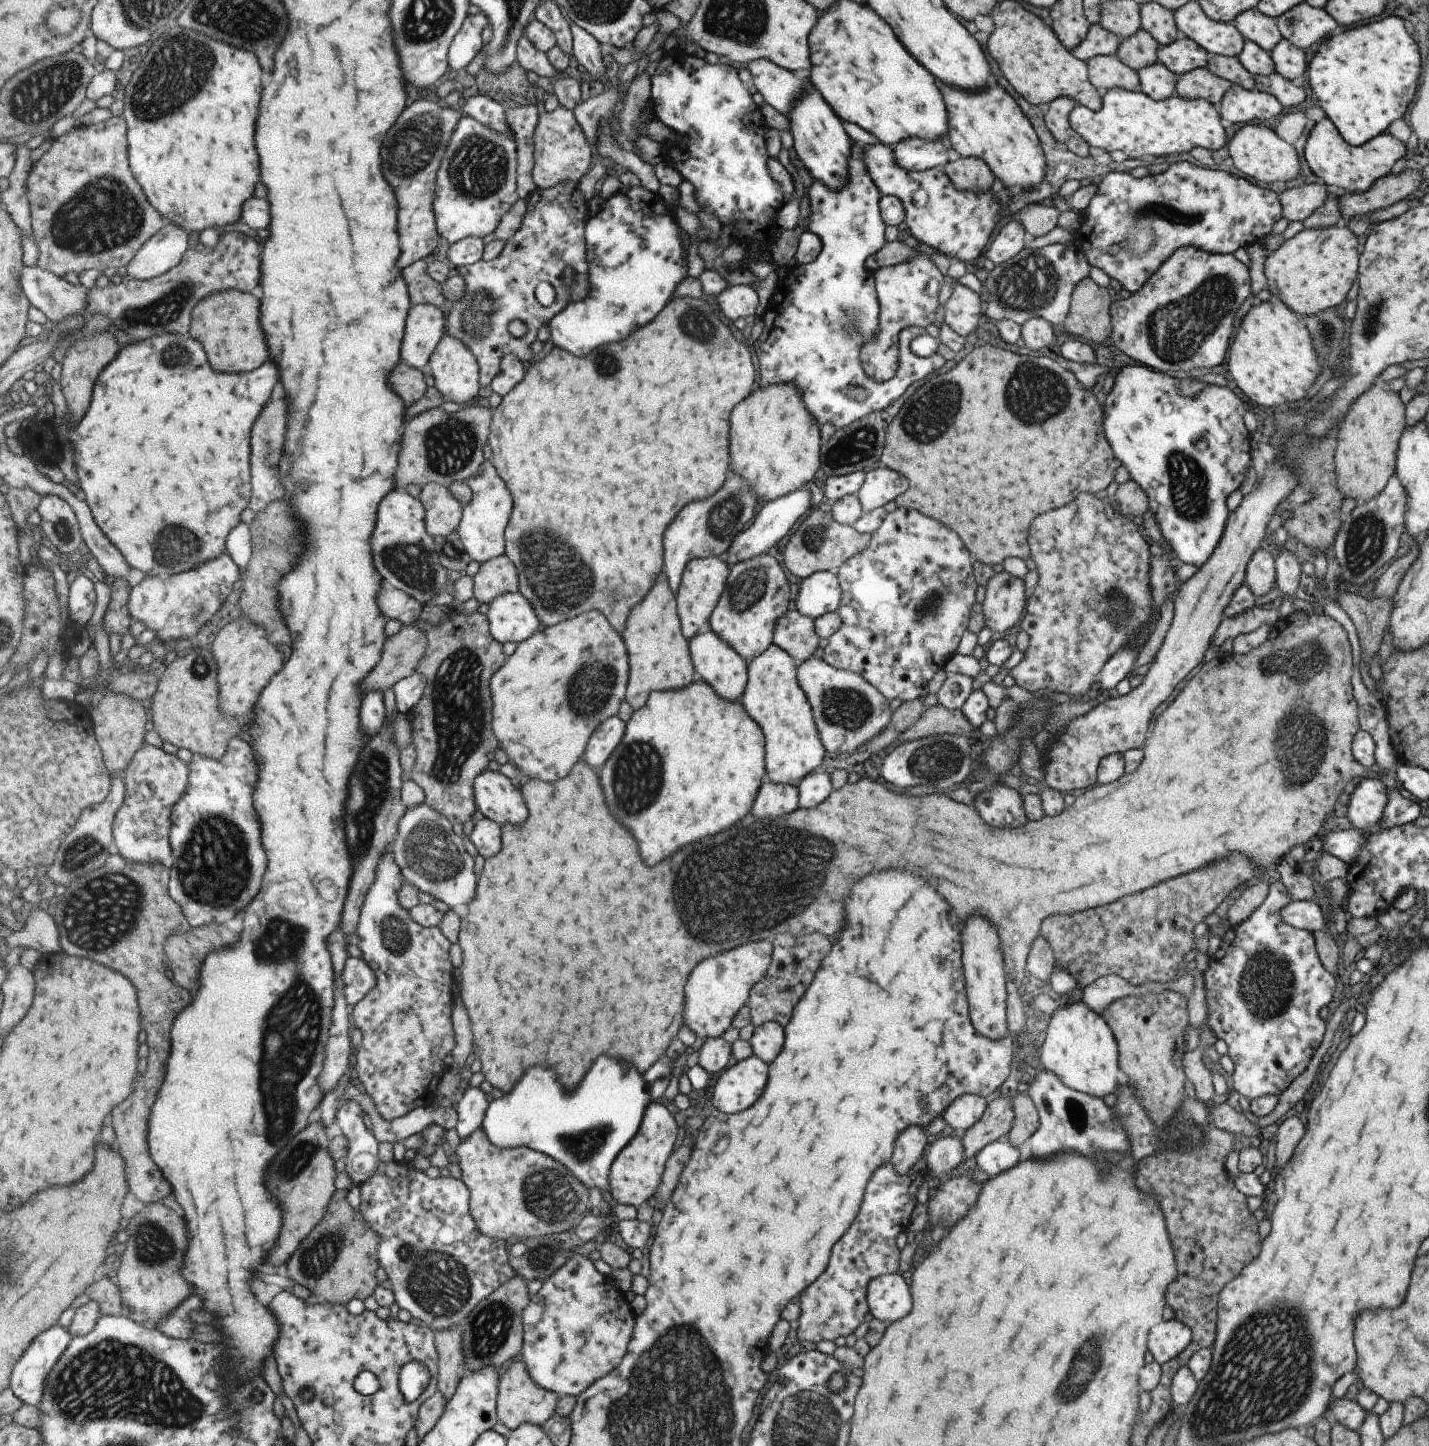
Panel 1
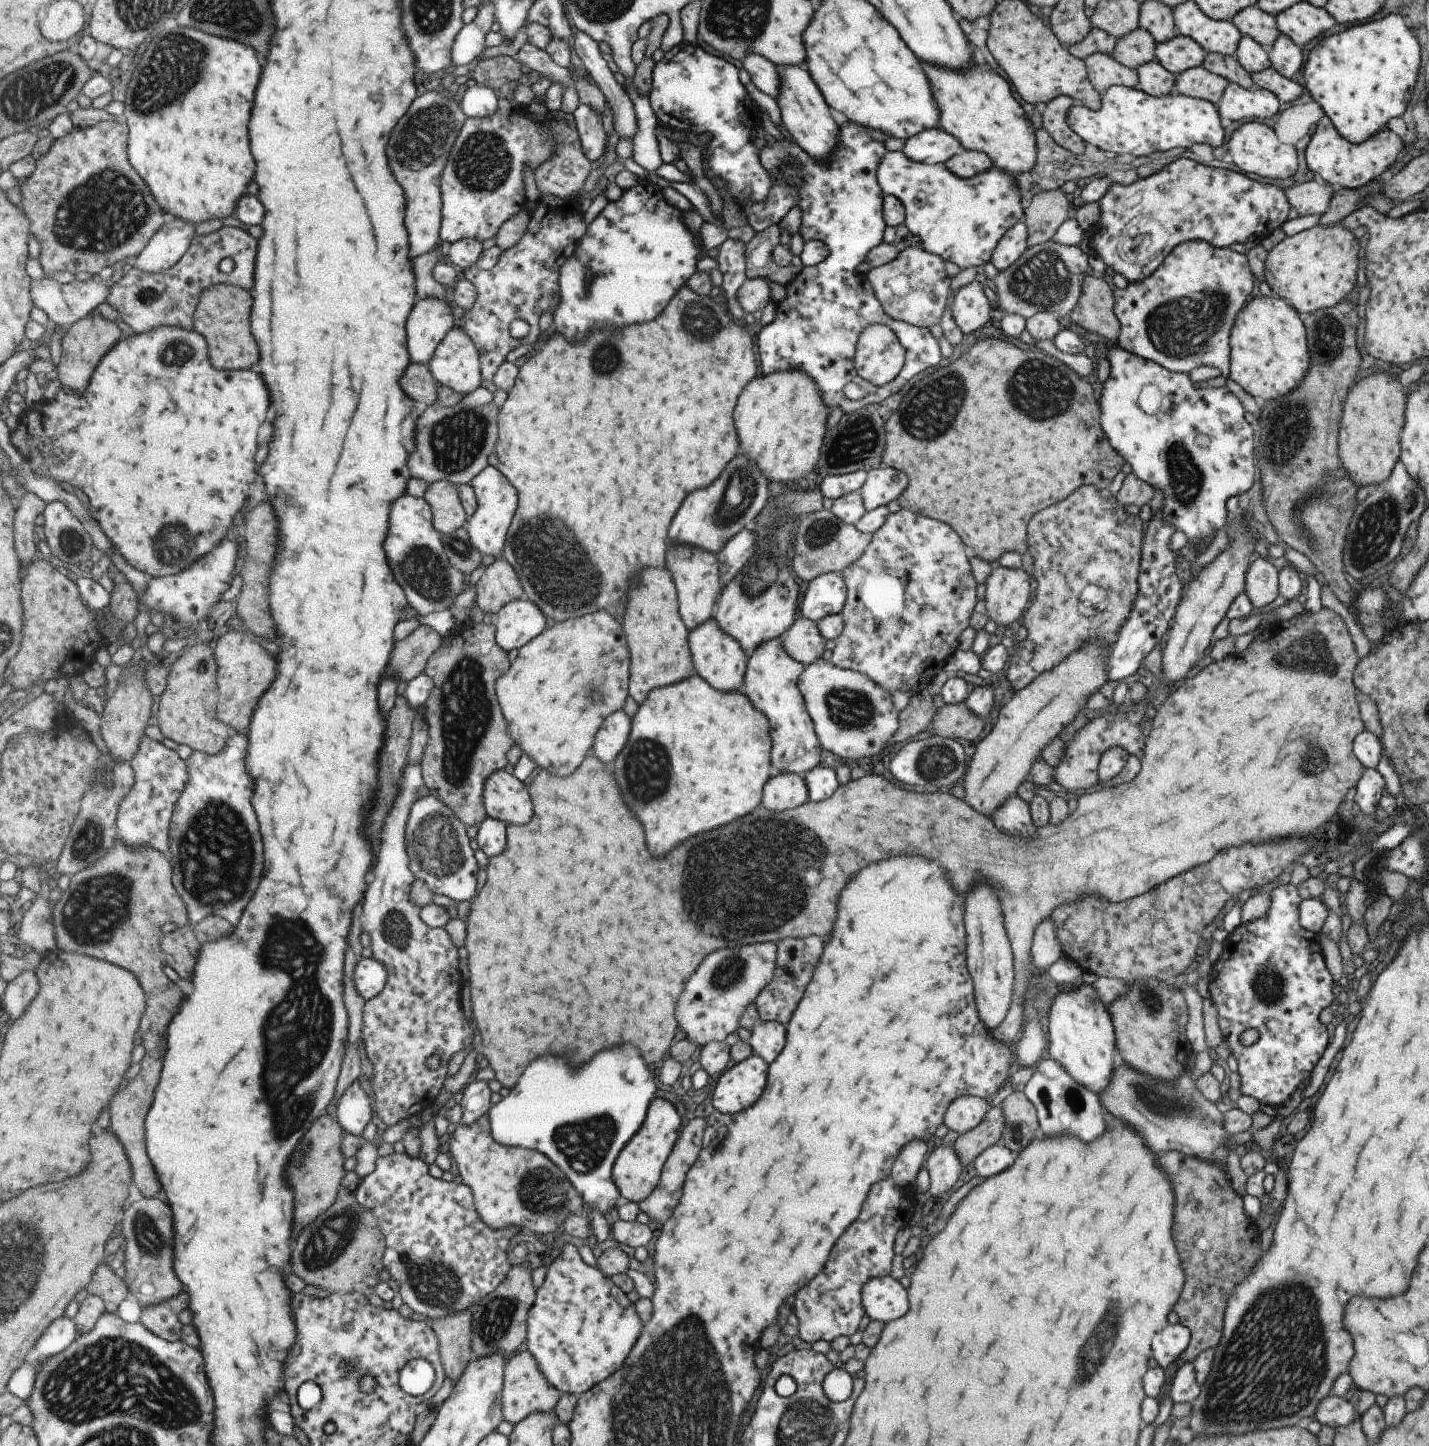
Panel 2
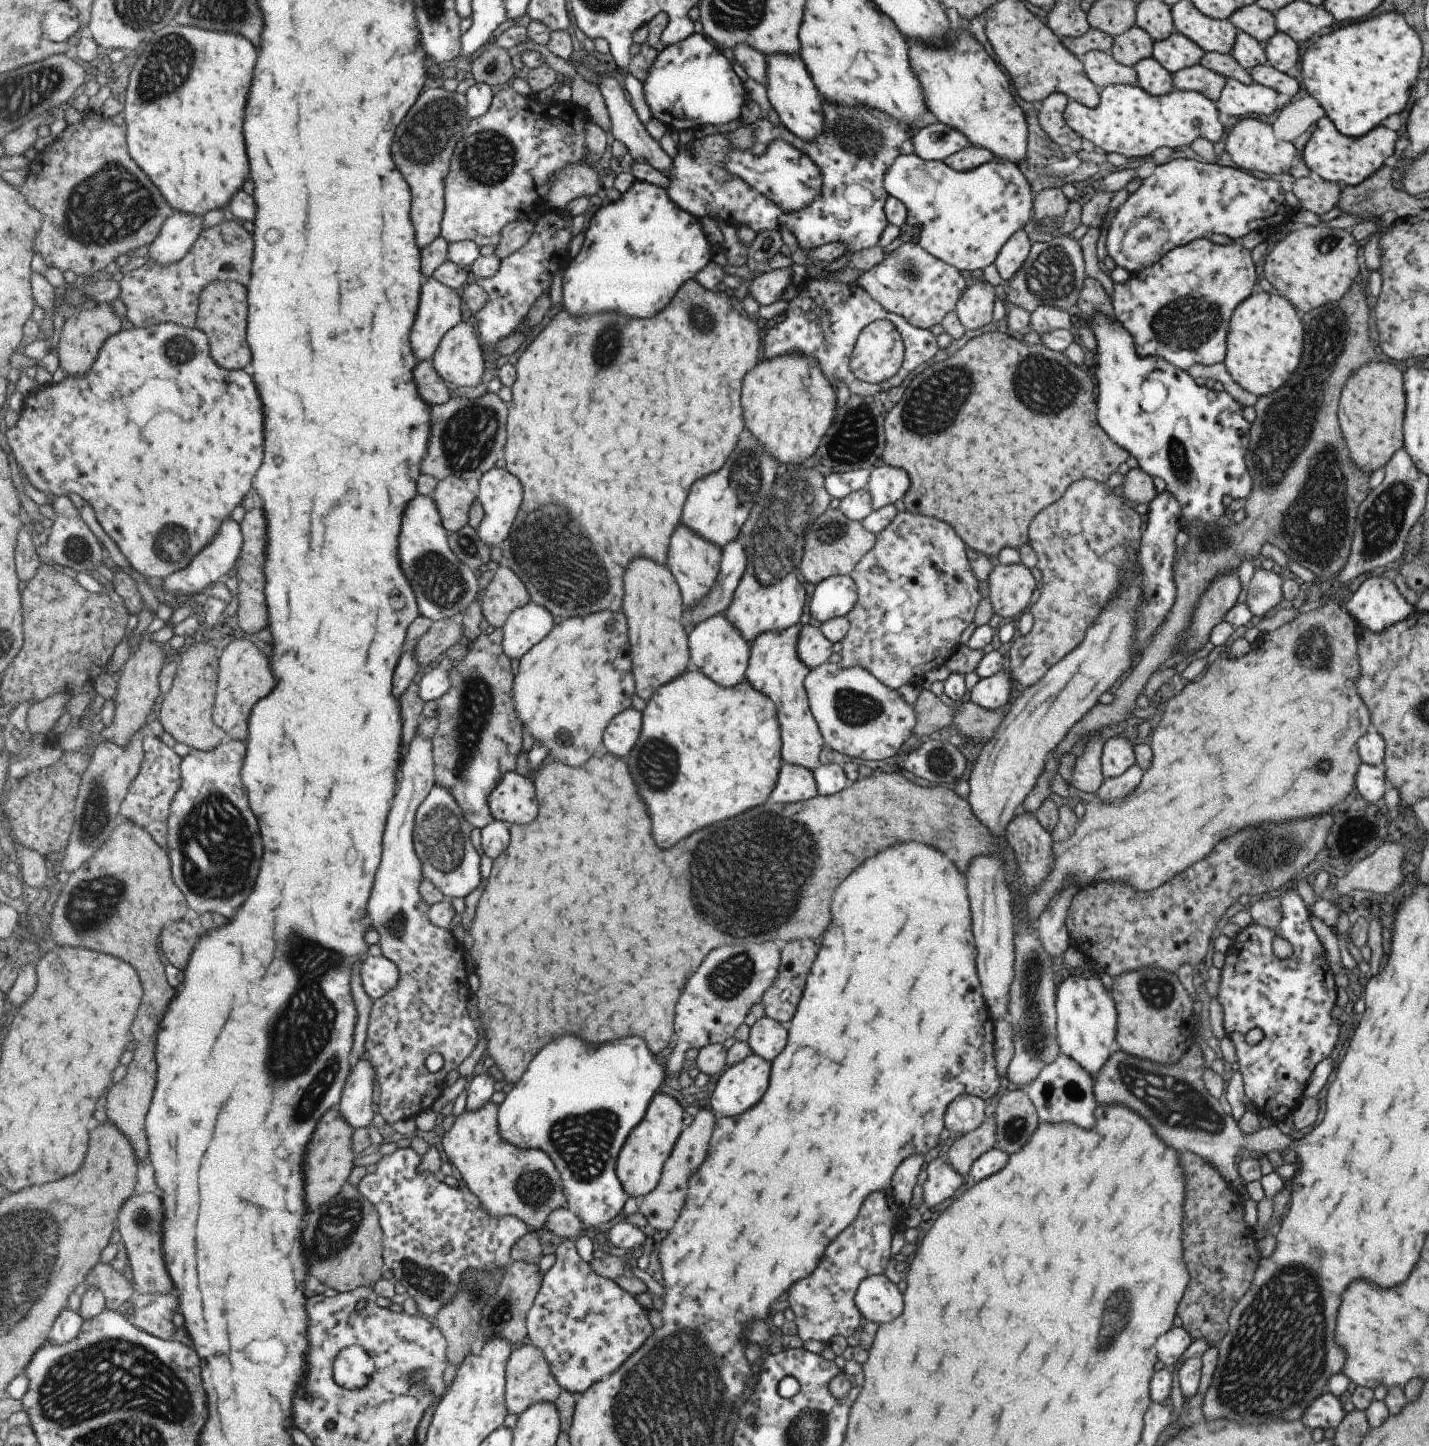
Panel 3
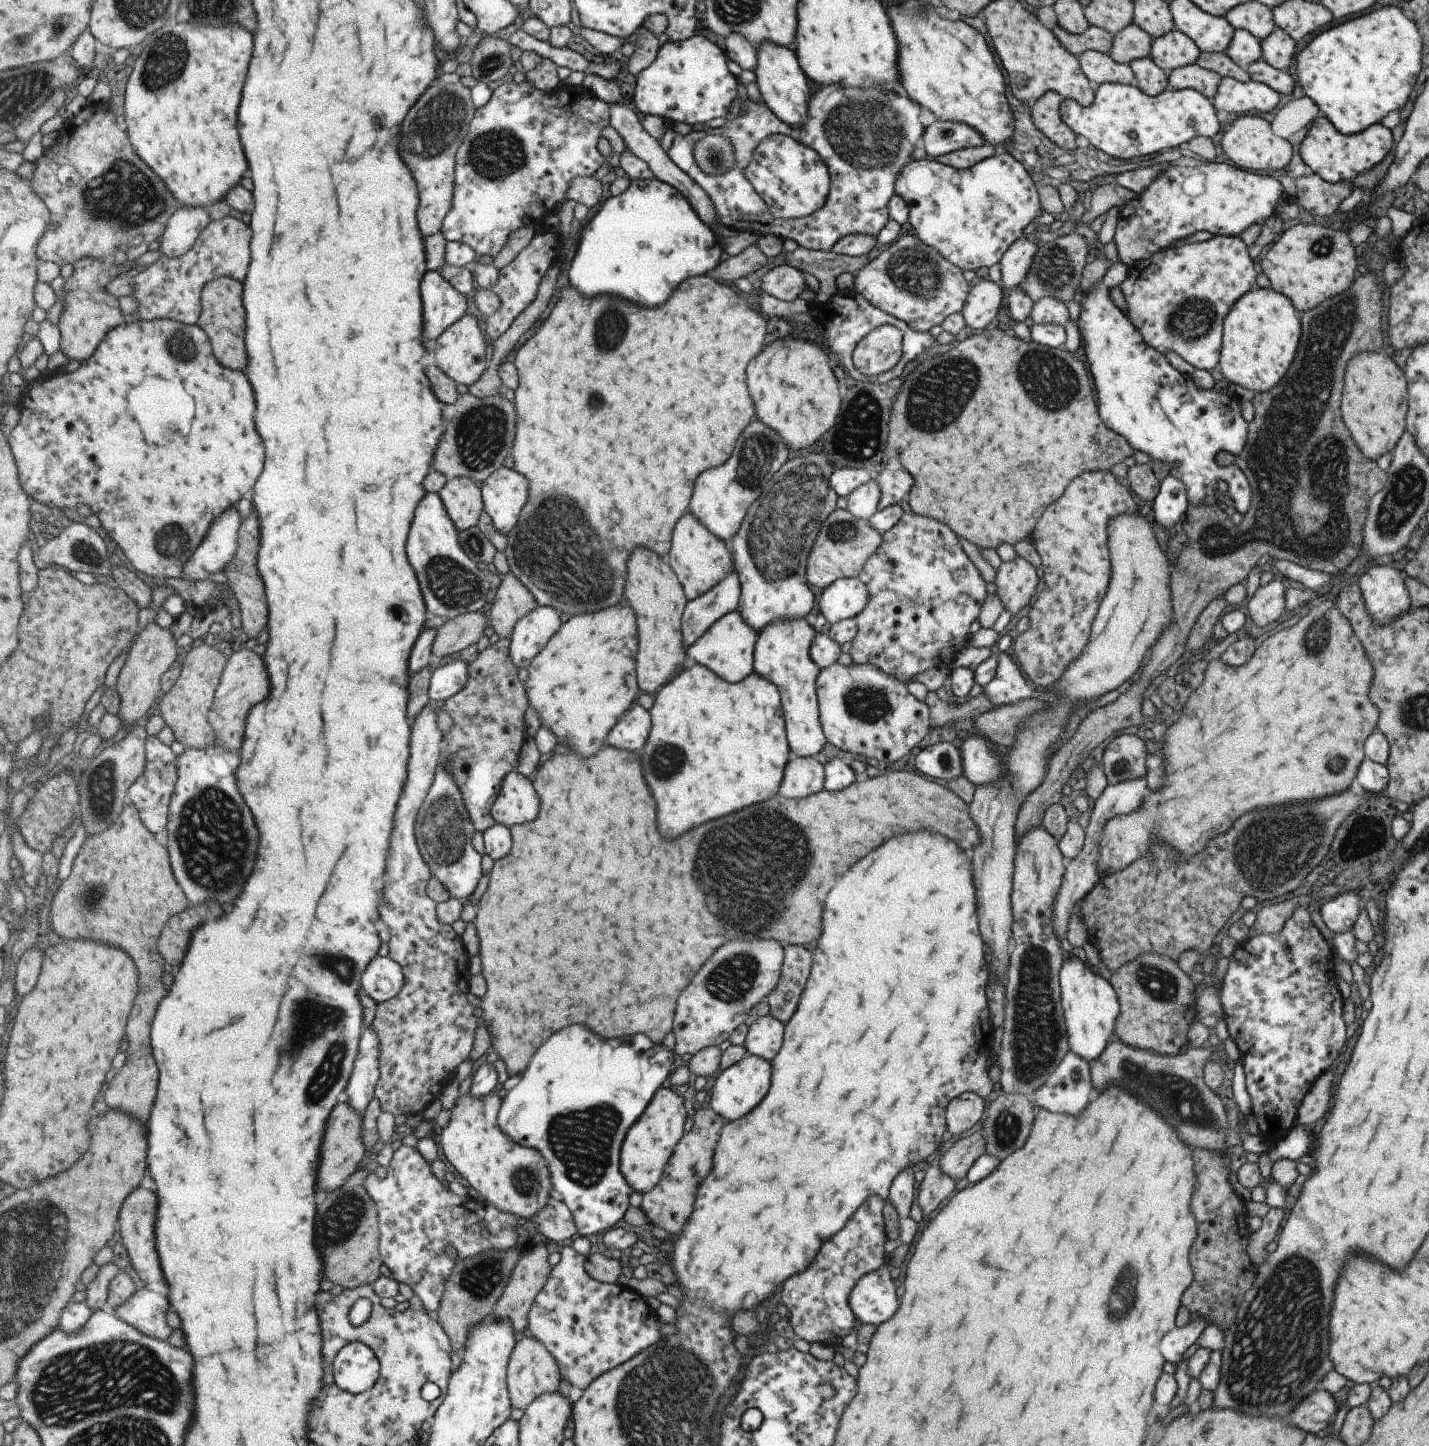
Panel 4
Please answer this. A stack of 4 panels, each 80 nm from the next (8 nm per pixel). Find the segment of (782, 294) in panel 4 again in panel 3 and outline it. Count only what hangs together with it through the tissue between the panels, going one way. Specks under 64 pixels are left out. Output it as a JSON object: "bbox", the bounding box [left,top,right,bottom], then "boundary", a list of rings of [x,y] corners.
{"bbox":[743,265,792,306],"boundary":[[[790,265],[781,268],[771,268],[747,282],[743,292],[750,292],[759,306],[771,304],[781,299],[781,294],[791,283],[792,271]]]}

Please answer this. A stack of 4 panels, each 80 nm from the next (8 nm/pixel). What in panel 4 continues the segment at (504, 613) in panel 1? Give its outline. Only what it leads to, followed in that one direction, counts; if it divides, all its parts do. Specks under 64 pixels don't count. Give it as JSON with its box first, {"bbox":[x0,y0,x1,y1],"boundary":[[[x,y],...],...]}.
{"bbox":[510,607,564,668],"boundary":[[[539,607],[524,616],[515,627],[510,640],[510,653],[517,668],[528,668],[533,659],[550,643],[564,625],[561,611]]]}

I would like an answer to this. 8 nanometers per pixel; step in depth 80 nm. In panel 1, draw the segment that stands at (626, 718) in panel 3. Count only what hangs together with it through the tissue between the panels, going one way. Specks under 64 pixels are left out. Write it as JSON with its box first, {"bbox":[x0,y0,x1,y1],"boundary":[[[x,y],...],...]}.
{"bbox":[583,716,626,768],"boundary":[[[615,716],[603,720],[598,730],[590,738],[586,754],[583,756],[593,768],[603,768],[603,762],[609,758],[610,752],[619,744],[626,723]]]}

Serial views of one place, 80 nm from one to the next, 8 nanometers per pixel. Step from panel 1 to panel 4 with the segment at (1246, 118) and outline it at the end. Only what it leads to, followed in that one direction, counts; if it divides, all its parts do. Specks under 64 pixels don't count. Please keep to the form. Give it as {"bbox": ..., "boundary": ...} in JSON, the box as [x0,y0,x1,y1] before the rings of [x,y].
{"bbox":[1210,77,1279,115],"boundary":[[[1220,77],[1210,102],[1215,111],[1225,110],[1238,115],[1253,110],[1269,112],[1277,106],[1279,93],[1251,79],[1241,82],[1231,77]]]}

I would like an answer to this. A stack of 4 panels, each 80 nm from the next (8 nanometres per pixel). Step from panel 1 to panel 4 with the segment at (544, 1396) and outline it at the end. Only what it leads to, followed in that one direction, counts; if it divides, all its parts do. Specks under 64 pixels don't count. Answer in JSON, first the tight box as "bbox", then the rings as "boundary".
{"bbox":[508,1335,562,1410],"boundary":[[[533,1335],[524,1336],[518,1341],[508,1368],[508,1387],[513,1407],[525,1410],[541,1395],[559,1391],[562,1379],[558,1360],[543,1341]]]}

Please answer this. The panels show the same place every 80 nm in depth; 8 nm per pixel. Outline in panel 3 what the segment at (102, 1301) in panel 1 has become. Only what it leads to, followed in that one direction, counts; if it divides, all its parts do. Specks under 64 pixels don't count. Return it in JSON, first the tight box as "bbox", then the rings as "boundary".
{"bbox":[86,1267,138,1311],"boundary":[[[98,1267],[86,1278],[90,1286],[100,1288],[106,1296],[106,1308],[122,1311],[138,1293],[133,1281],[127,1280],[121,1271],[114,1268]]]}

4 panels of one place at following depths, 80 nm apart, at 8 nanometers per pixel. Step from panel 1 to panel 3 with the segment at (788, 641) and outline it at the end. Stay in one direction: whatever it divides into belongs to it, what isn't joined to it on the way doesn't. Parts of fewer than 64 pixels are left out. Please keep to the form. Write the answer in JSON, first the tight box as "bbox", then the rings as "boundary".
{"bbox":[796,624,832,668],"boundary":[[[800,624],[796,651],[803,664],[813,668],[827,662],[832,653],[831,645],[819,628]]]}

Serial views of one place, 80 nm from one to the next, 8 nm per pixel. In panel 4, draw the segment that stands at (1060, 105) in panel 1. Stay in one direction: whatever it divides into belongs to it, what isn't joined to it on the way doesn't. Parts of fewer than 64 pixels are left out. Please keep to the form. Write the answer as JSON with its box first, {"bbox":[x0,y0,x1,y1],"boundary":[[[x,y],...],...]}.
{"bbox":[1030,92,1075,152],"boundary":[[[1044,92],[1030,107],[1030,119],[1054,145],[1075,152],[1074,132],[1060,119],[1058,108],[1062,97],[1056,92]]]}

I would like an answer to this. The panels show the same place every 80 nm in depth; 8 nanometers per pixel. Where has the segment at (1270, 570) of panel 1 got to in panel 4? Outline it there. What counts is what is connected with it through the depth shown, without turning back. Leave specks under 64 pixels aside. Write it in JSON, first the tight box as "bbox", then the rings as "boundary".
{"bbox":[1244,579,1285,626],"boundary":[[[1273,579],[1269,584],[1257,588],[1256,592],[1253,594],[1248,594],[1246,598],[1244,610],[1246,614],[1251,618],[1252,623],[1255,626],[1267,626],[1271,622],[1279,621],[1285,615],[1285,606],[1284,606],[1284,590],[1281,586],[1281,583]]]}

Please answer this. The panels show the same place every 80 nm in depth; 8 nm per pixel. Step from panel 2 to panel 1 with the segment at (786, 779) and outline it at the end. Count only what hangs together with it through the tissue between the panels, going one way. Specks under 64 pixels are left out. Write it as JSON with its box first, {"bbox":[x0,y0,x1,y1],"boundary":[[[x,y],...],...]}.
{"bbox":[750,776,798,818],"boundary":[[[763,776],[750,812],[759,818],[778,817],[798,808],[796,785],[774,783]]]}

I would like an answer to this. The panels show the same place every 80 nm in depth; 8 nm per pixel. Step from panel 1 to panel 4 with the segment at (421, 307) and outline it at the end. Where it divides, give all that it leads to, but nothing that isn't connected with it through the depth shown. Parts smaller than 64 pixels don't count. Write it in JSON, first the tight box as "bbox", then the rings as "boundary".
{"bbox":[422,271,469,349],"boundary":[[[427,271],[422,280],[425,346],[433,349],[433,344],[446,328],[453,326],[466,313],[469,300],[466,294],[459,292],[439,271]]]}

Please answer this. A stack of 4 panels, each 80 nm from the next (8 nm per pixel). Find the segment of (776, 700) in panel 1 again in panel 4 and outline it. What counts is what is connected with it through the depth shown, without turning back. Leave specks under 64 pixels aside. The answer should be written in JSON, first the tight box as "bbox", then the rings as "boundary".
{"bbox":[752,617,824,758],"boundary":[[[805,617],[794,619],[775,619],[763,627],[756,636],[752,656],[752,670],[762,679],[767,679],[778,688],[780,707],[784,718],[786,739],[790,751],[799,758],[817,754],[824,739],[818,719],[815,679],[821,670],[808,655],[816,631]]]}

